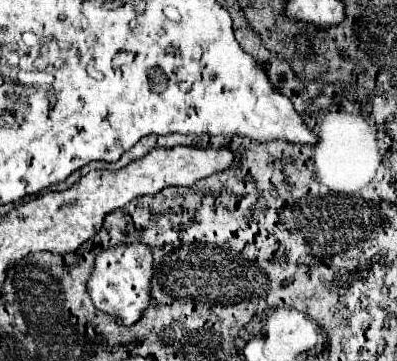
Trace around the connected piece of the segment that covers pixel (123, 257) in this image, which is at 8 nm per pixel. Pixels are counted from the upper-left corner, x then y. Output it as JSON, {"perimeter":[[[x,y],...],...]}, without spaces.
{"perimeter":[[[144,243],[132,245],[118,245],[112,249],[104,249],[96,257],[94,273],[88,281],[88,291],[94,305],[120,319],[122,325],[134,325],[140,319],[140,313],[148,305],[148,291],[150,291],[150,277],[152,277],[152,251]]]}

